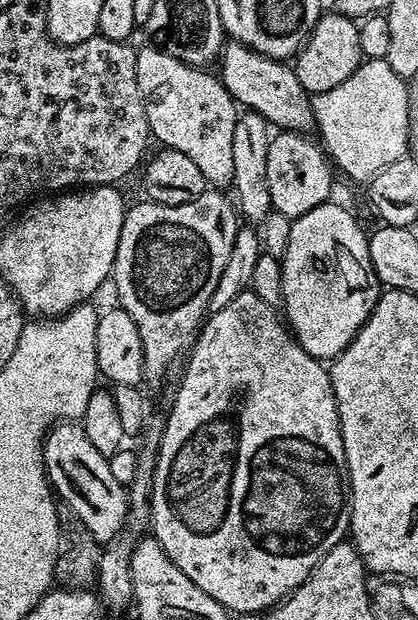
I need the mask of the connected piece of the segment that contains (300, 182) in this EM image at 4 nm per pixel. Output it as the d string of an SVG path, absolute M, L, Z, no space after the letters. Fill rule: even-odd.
M278 131L270 138L268 147L268 195L271 206L277 212L288 215L291 219L312 211L312 207L327 204L331 200L330 188L334 185L334 177L330 174L332 161L327 156L326 150L317 140L309 141L311 138L304 133L293 131Z

